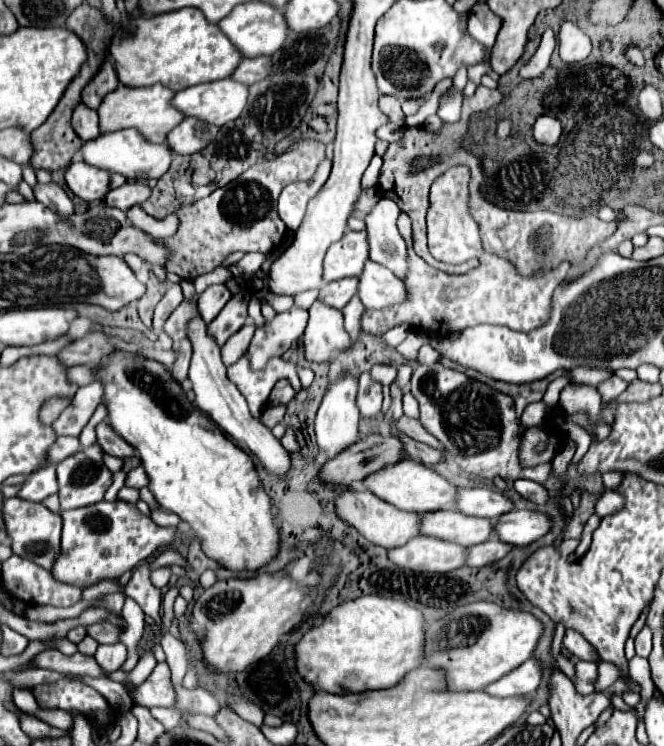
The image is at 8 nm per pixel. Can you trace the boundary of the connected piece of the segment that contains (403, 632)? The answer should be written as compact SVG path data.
M367 595L331 609L327 619L297 643L297 671L313 687L329 693L359 693L393 687L425 661L425 617L399 599Z

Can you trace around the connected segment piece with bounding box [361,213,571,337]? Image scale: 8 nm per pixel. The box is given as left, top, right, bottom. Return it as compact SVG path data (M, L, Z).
M407 213L399 215L397 227L407 241L409 247L409 277L407 277L407 287L413 295L411 301L387 309L373 309L365 311L361 325L365 331L383 335L391 327L411 321L413 327L421 327L421 331L435 335L435 337L445 337L451 331L463 331L467 327L479 325L479 323L491 323L491 325L505 325L515 331L531 331L537 325L543 325L549 317L551 309L551 295L555 287L567 277L571 265L561 263L555 269L547 271L545 275L529 275L523 277L517 273L517 267L509 263L507 259L501 259L497 255L491 255L481 261L481 265L467 275L447 275L439 269L433 269L427 265L411 247L413 247L413 229L411 229L411 219Z

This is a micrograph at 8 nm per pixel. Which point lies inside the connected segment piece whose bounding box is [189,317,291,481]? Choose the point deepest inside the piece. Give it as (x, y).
(215, 395)

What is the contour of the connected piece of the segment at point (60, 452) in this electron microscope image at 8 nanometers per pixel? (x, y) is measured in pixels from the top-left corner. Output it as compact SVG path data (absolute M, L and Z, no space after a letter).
M57 437L57 441L55 441L55 445L49 449L51 453L49 453L49 461L53 463L59 463L59 461L63 461L65 457L69 457L71 453L75 453L75 451L79 451L81 449L81 445L79 445L79 439L75 439L75 437Z

